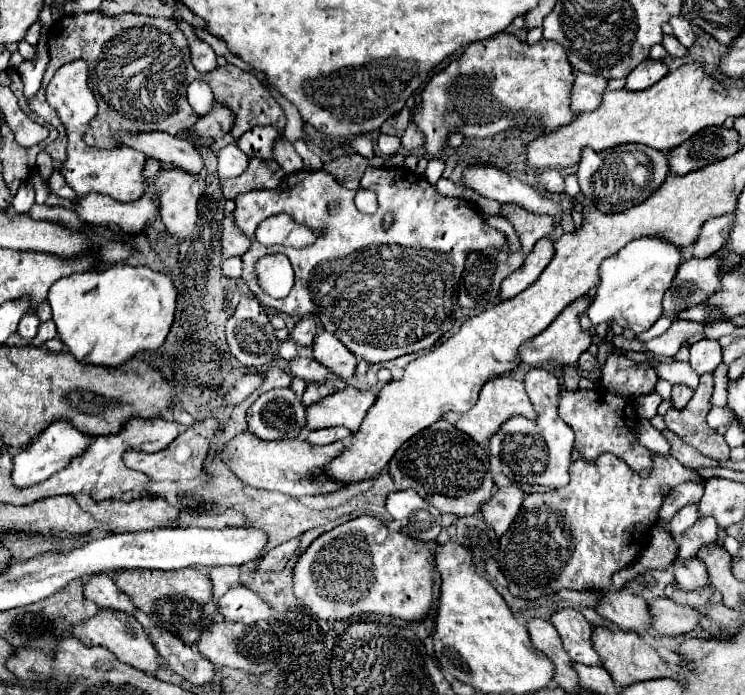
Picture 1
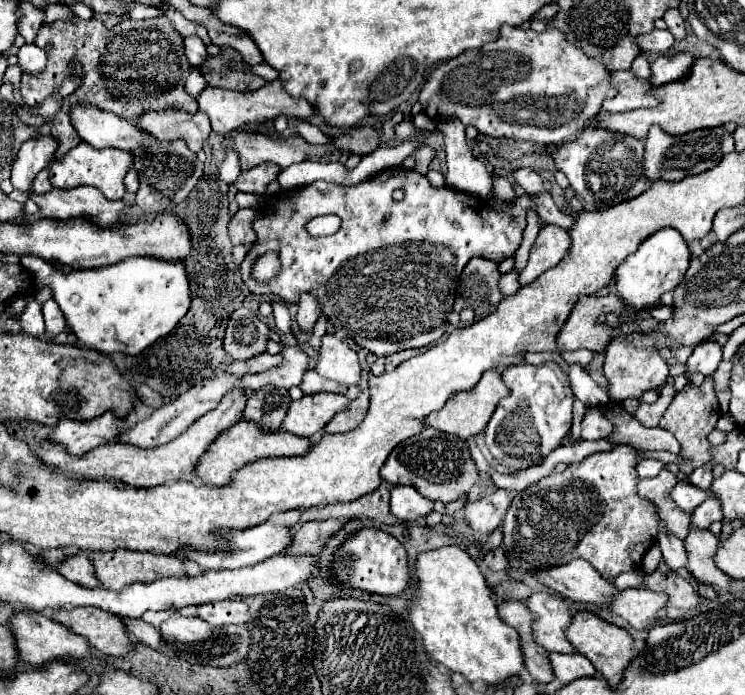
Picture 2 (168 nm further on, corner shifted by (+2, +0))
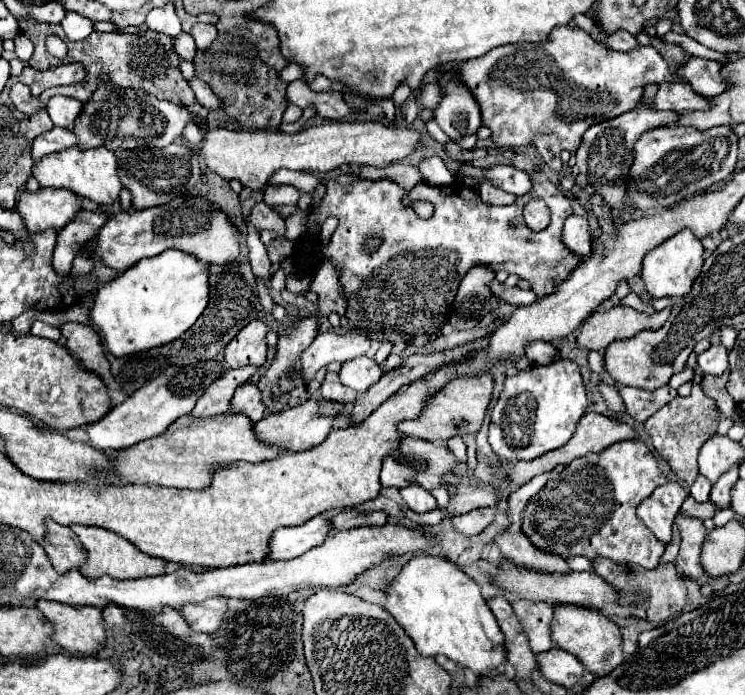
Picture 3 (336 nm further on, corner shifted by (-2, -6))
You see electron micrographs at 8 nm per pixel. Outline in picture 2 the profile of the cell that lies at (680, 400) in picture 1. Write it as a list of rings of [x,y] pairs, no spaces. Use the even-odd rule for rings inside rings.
[[[706,340],[706,342],[698,344],[698,346],[694,348],[692,356],[690,356],[688,362],[686,362],[686,372],[684,372],[684,376],[688,378],[688,384],[690,384],[692,374],[696,374],[696,372],[700,372],[700,374],[704,374],[704,376],[714,374],[716,368],[718,368],[718,364],[720,364],[720,360],[722,360],[722,348],[720,348],[718,342]]]

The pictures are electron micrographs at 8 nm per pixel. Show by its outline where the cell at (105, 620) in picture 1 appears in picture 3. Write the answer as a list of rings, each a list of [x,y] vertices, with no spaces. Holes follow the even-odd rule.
[[[38,600],[36,608],[52,624],[52,640],[68,650],[80,654],[96,654],[104,644],[104,618],[94,606],[68,606],[48,600]]]

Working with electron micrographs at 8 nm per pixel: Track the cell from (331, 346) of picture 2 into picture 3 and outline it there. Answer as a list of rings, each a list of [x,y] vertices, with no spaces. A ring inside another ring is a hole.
[[[360,356],[342,364],[340,380],[344,386],[354,388],[356,392],[366,392],[372,384],[376,384],[382,378],[382,374],[382,368],[372,358]]]

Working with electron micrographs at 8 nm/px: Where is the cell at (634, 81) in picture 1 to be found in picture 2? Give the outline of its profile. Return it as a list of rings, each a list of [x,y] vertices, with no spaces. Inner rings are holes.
[[[678,52],[674,56],[660,56],[650,64],[650,84],[660,86],[666,82],[680,80],[688,74],[694,58],[688,52]]]

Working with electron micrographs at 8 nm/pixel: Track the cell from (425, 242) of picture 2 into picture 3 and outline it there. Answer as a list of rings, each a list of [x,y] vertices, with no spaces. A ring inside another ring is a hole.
[[[540,170],[530,172],[530,180],[532,180],[532,190],[526,196],[518,196],[516,202],[512,202],[510,206],[484,204],[480,200],[478,190],[468,188],[462,182],[452,182],[448,186],[430,186],[426,182],[420,182],[410,192],[410,200],[412,202],[430,200],[436,206],[430,220],[420,220],[412,206],[402,204],[404,190],[392,180],[376,180],[376,182],[356,180],[346,188],[340,186],[338,182],[330,180],[326,184],[328,190],[326,190],[326,196],[324,196],[318,212],[308,214],[308,224],[314,224],[314,222],[322,224],[328,216],[336,216],[338,228],[332,234],[332,240],[324,248],[322,256],[318,256],[318,248],[310,246],[308,242],[298,246],[296,256],[302,262],[306,260],[312,264],[316,264],[318,260],[324,262],[326,258],[332,258],[336,262],[340,278],[342,278],[340,282],[342,282],[346,296],[348,296],[346,318],[348,318],[350,326],[358,330],[358,334],[366,334],[372,340],[388,340],[388,342],[404,340],[406,344],[426,346],[426,344],[430,344],[430,340],[434,340],[440,334],[442,326],[448,322],[460,280],[464,278],[464,274],[470,268],[484,266],[484,268],[490,268],[492,272],[504,270],[508,274],[516,274],[516,276],[528,280],[532,290],[536,292],[536,296],[542,298],[542,296],[552,294],[554,288],[558,286],[556,282],[566,280],[570,276],[570,272],[574,268],[578,268],[578,264],[582,264],[584,258],[574,256],[574,252],[570,252],[562,244],[562,224],[572,214],[572,206],[570,206],[568,196],[564,192],[560,192],[560,188],[556,188],[546,178],[546,174]],[[530,198],[542,198],[550,208],[552,222],[542,232],[534,232],[524,224],[522,208]],[[370,236],[382,238],[382,246],[374,254],[368,254],[364,250],[364,240]]]

